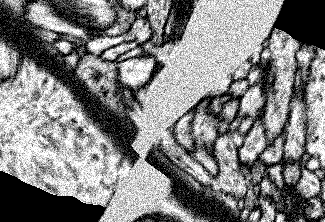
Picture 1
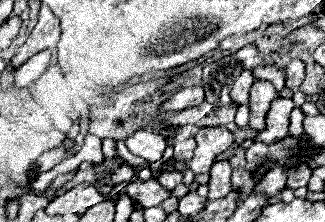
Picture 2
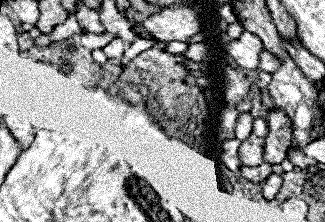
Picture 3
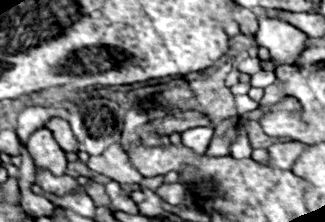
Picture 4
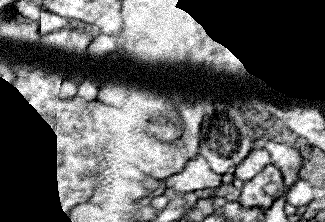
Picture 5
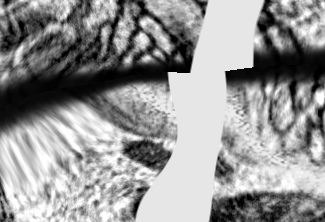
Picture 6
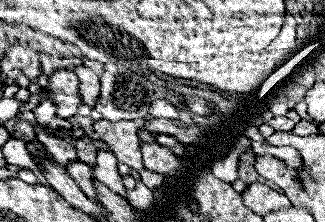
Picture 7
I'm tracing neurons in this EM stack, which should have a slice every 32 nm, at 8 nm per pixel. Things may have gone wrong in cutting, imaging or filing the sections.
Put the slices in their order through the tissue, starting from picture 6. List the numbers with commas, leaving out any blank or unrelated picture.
6, 3, 2, 1, 7, 4, 5

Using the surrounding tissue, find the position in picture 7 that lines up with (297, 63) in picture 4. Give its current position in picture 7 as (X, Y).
(321, 128)

